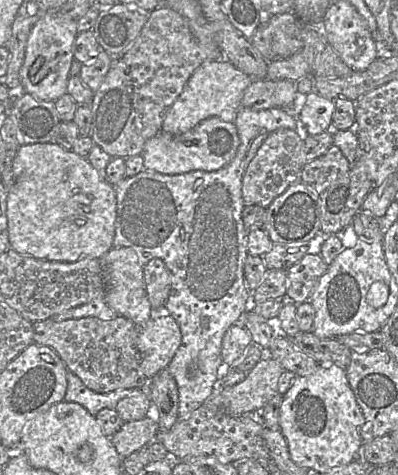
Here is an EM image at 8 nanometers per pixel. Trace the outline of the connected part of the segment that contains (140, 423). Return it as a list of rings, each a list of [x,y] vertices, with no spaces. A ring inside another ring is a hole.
[[[152,405],[148,415],[136,421],[124,422],[120,429],[111,437],[111,441],[118,454],[125,458],[134,452],[138,452],[145,445],[155,440],[159,432],[158,411],[152,411]]]

